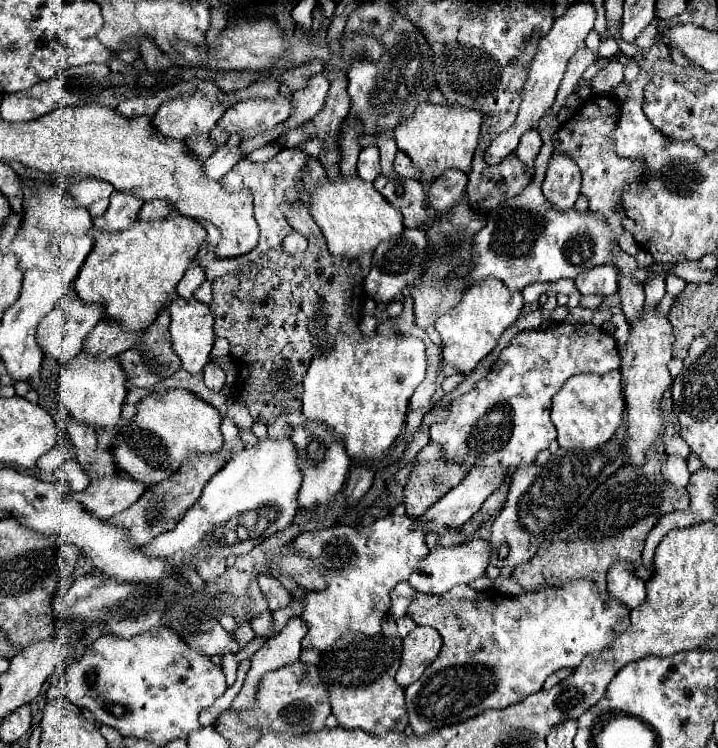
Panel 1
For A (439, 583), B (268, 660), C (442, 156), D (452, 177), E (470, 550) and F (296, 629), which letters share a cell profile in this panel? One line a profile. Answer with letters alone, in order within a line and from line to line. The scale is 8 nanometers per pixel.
A E
B F
C
D

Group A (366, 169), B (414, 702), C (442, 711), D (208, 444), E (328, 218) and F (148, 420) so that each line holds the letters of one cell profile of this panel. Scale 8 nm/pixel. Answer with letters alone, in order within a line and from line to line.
A
B C
D F
E

